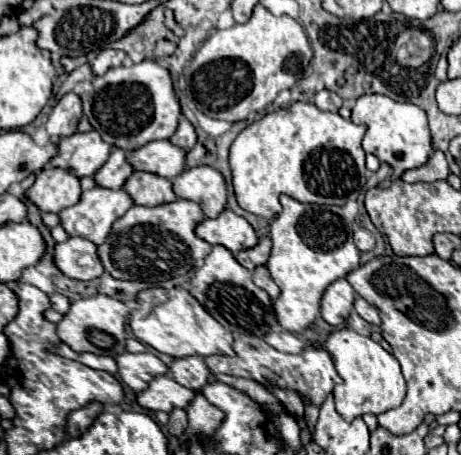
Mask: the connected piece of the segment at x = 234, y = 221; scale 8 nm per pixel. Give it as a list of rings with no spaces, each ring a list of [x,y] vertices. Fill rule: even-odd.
[[[224,209],[216,219],[204,219],[198,223],[196,235],[210,245],[224,245],[232,255],[254,247],[258,241],[252,225],[230,209]]]

